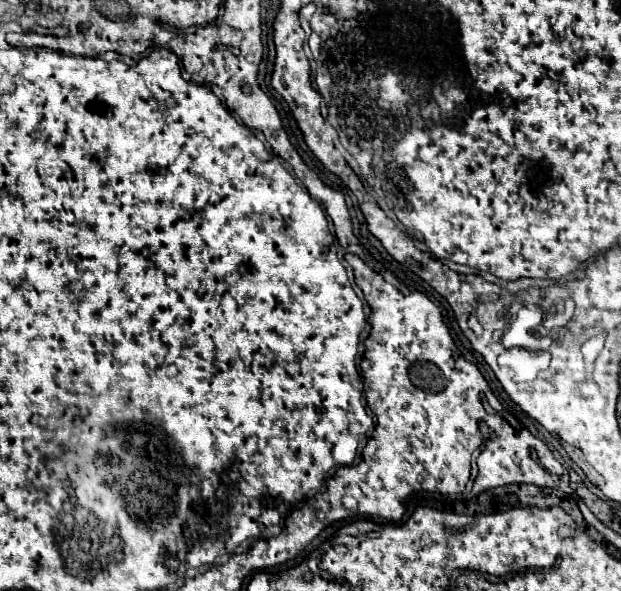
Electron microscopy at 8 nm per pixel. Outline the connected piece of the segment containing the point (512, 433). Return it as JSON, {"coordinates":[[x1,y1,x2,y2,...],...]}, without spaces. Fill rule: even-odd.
{"coordinates":[[500,416,490,417,490,419,486,419,486,423,490,427,490,435,488,435,488,439,484,443,482,453,476,459,476,463,478,463,478,477,473,482,472,493,474,495,478,495,482,491,486,491,486,489,500,487,500,485,510,485,510,483,534,483,538,487,548,487,548,471,560,479,558,489,562,489,564,493,572,491,568,487,568,471,554,459,552,451,540,439,532,435,528,429,520,429,518,431,512,425,508,425],[532,448,536,451,536,455,538,455,538,459,542,463,538,463,532,457]]}

